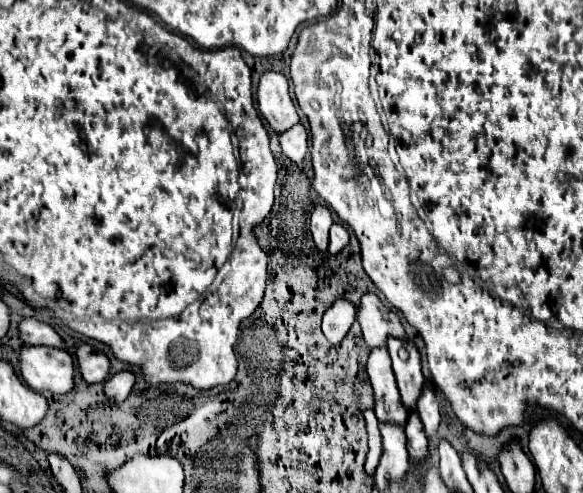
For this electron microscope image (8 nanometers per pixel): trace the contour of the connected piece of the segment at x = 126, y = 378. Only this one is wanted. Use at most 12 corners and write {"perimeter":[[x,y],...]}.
{"perimeter":[[121,371],[103,383],[105,397],[121,403],[129,397],[135,375]]}

